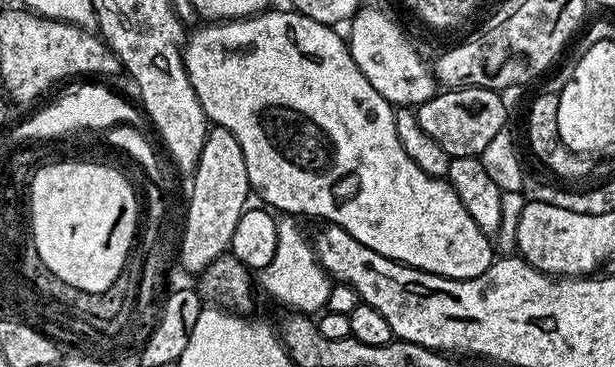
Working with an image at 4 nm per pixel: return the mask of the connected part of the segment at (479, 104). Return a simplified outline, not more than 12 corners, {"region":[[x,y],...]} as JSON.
{"region":[[453,88],[418,105],[448,156],[482,157],[508,127],[494,88]]}

